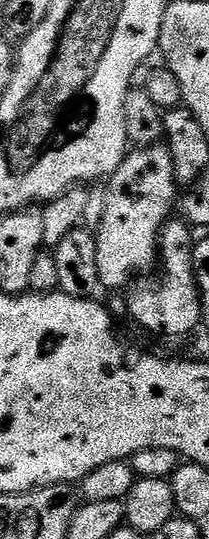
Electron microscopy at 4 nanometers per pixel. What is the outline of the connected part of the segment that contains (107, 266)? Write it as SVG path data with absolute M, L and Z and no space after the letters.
M158 144L126 153L123 164L108 179L105 201L100 207L101 223L95 226L97 267L106 291L124 291L134 279L148 275L145 273L158 265L161 229L174 217L178 202L179 187L168 146Z

